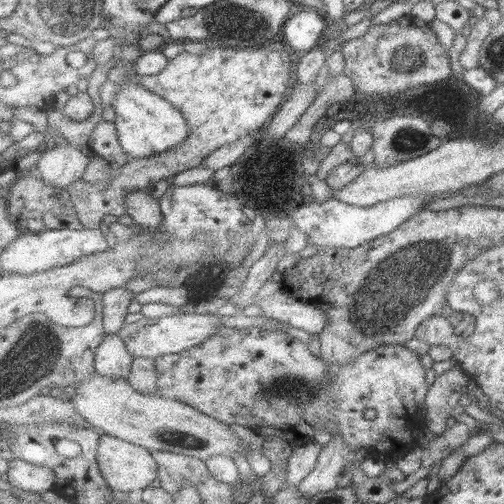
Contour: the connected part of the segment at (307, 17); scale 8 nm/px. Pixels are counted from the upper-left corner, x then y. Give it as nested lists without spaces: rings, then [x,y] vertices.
[[[297,6],[283,30],[289,51],[296,51],[302,55],[319,47],[319,38],[327,27],[325,17],[319,15],[317,9]]]

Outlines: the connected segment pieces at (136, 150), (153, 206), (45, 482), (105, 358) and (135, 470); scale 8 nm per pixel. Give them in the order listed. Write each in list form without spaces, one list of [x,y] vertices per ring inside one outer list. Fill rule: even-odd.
[[[135,79],[119,84],[120,91],[114,100],[118,136],[125,152],[137,158],[151,158],[164,152],[173,151],[189,139],[191,126],[185,115],[168,99],[141,86]]]
[[[144,191],[130,192],[126,197],[127,212],[135,224],[156,229],[163,221],[160,199]]]
[[[16,458],[10,462],[7,482],[14,493],[27,490],[39,494],[56,489],[57,475],[51,468]]]
[[[107,334],[96,352],[96,372],[101,376],[128,379],[134,359],[118,334]]]
[[[109,434],[102,435],[98,461],[100,462],[100,470],[104,475],[105,481],[113,491],[121,491],[124,495],[135,495],[149,488],[149,486],[158,484],[160,468],[151,450],[137,446],[132,442],[127,442],[122,438]]]

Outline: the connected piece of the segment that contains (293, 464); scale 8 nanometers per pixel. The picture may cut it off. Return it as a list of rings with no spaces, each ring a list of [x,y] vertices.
[[[316,441],[295,446],[287,466],[288,478],[281,490],[287,488],[287,486],[299,487],[317,467],[322,450],[323,446]]]

